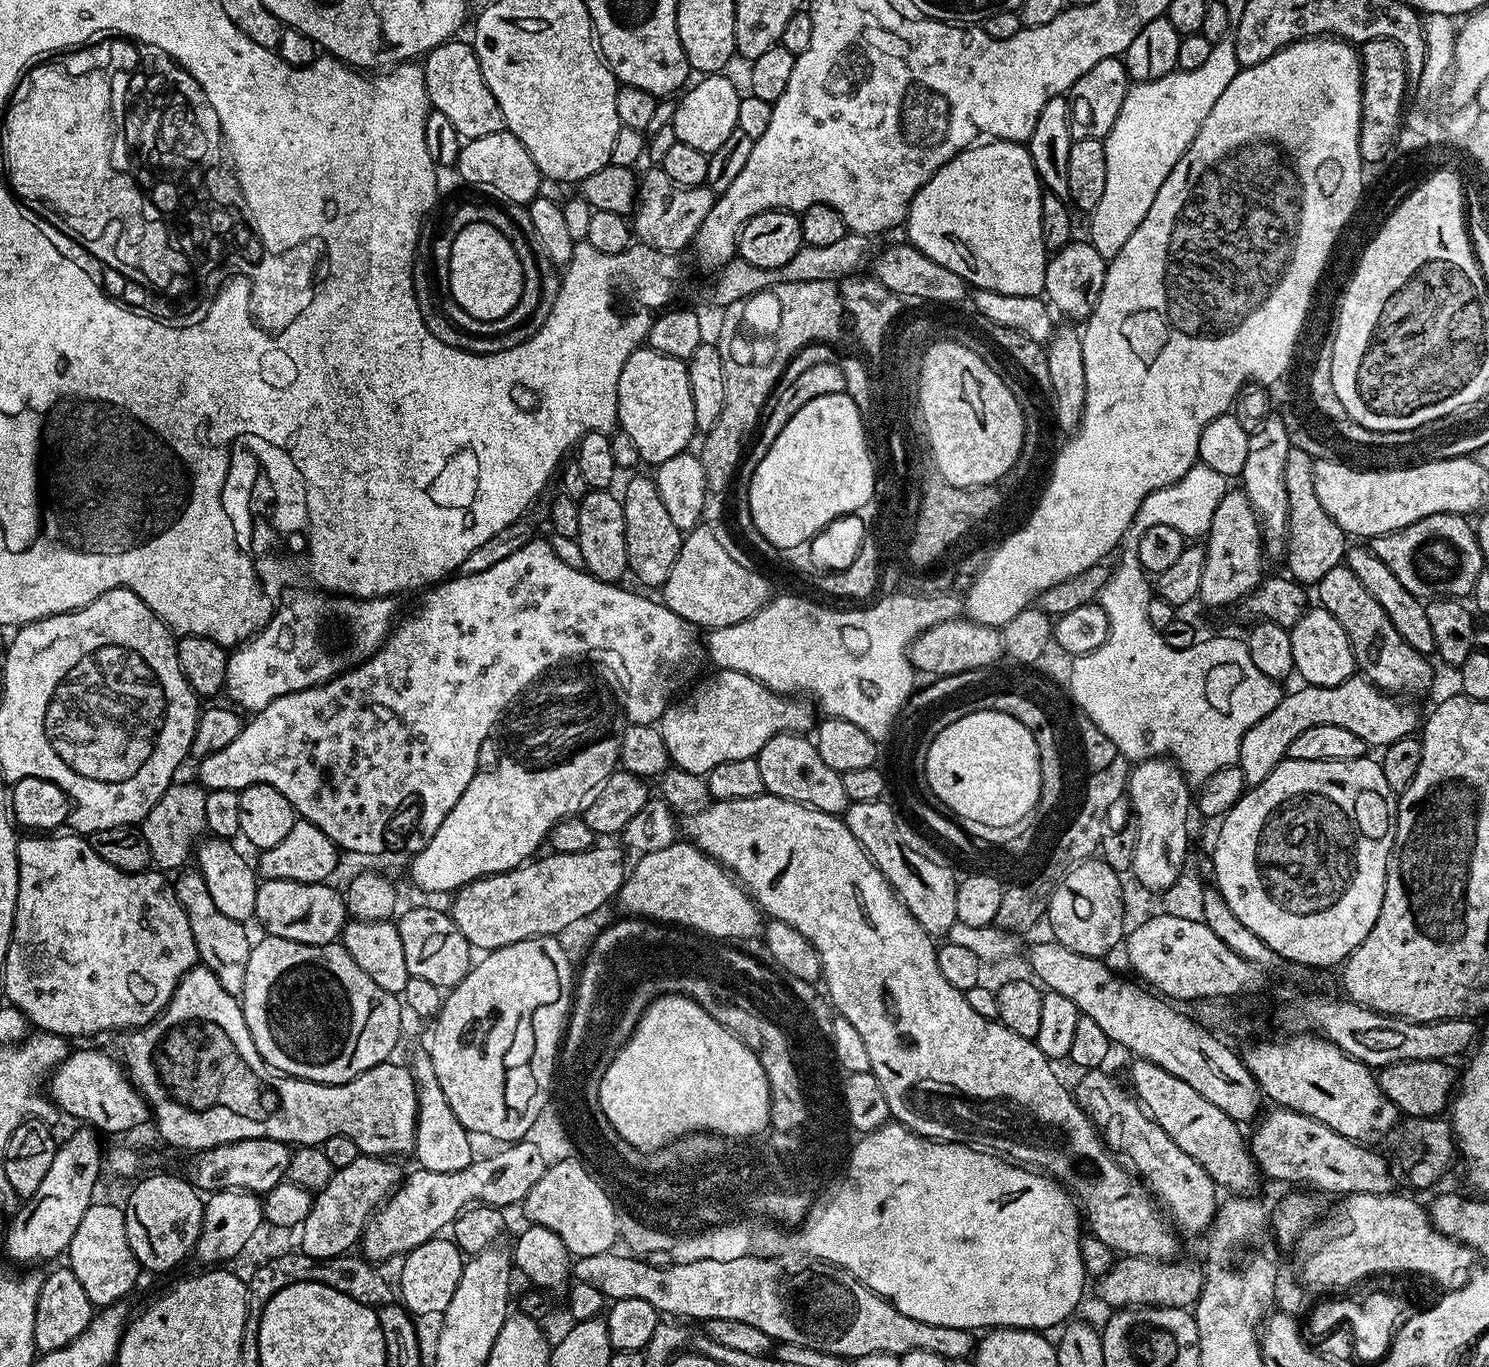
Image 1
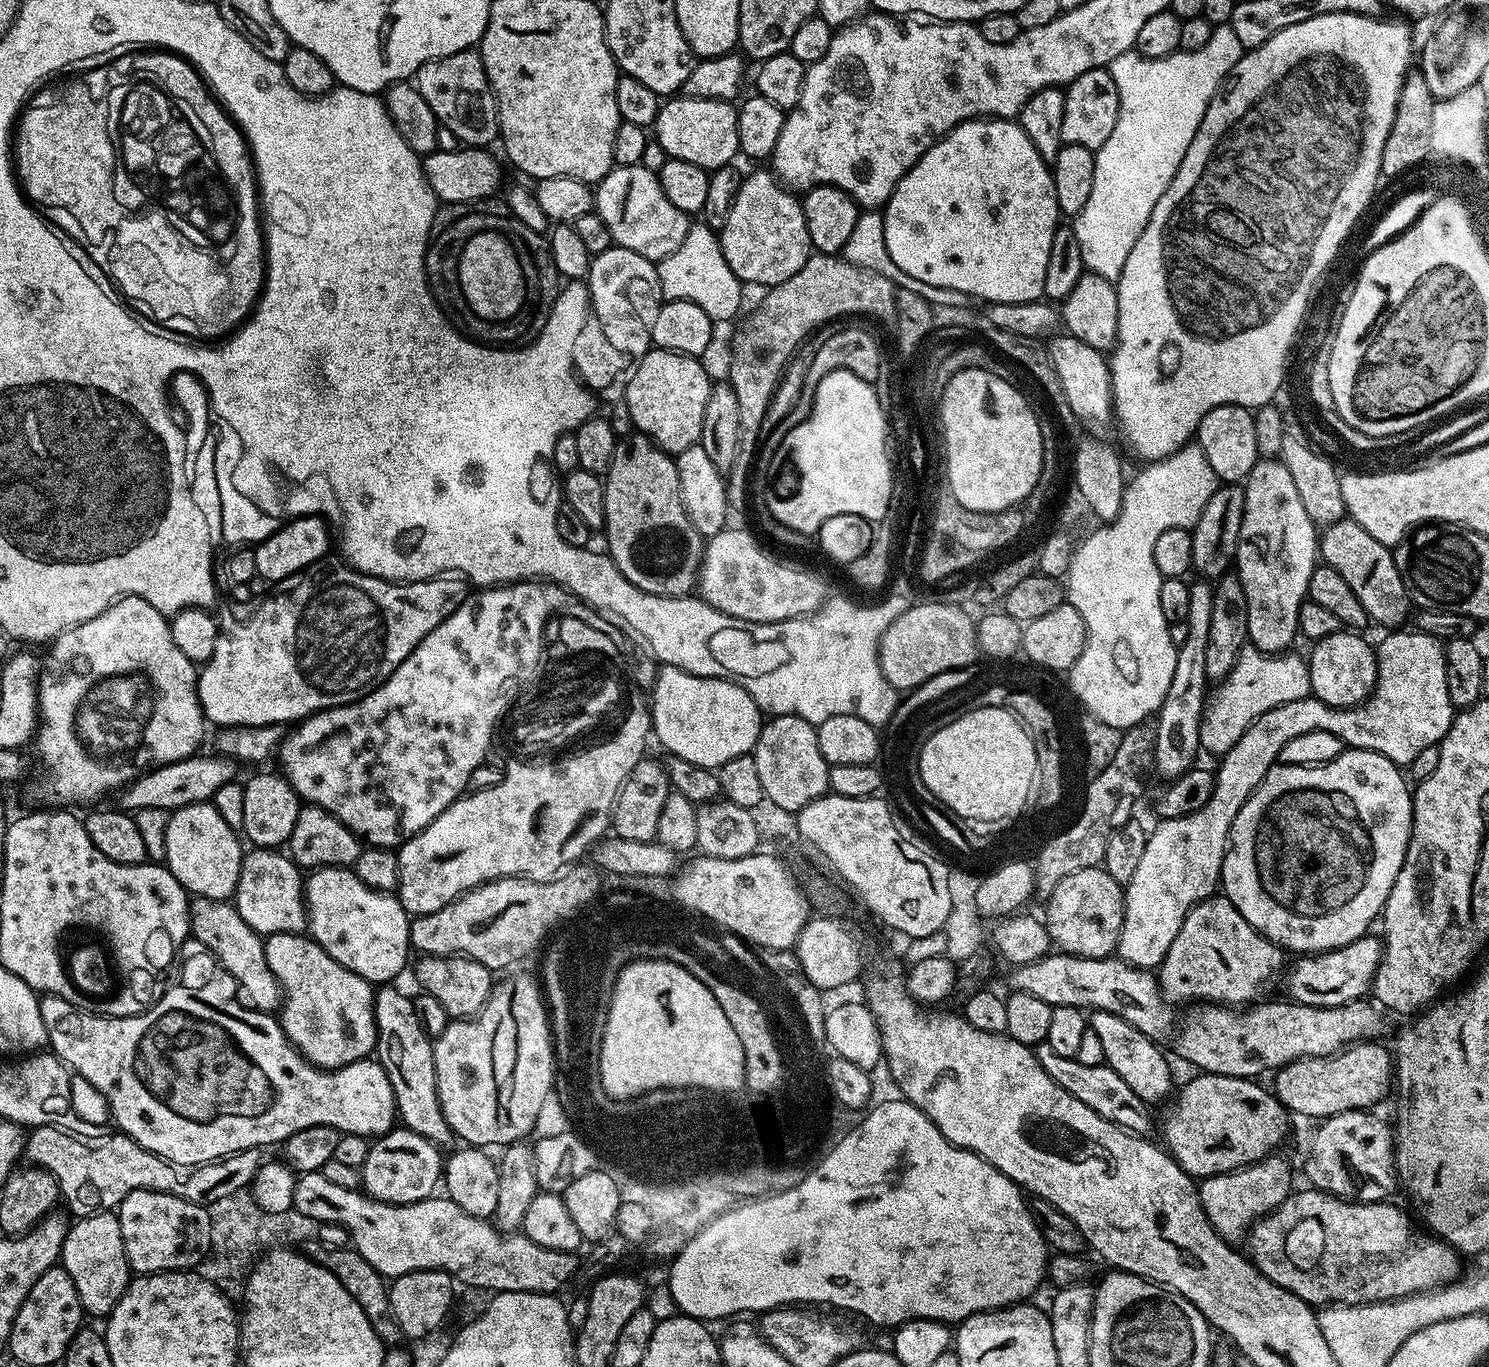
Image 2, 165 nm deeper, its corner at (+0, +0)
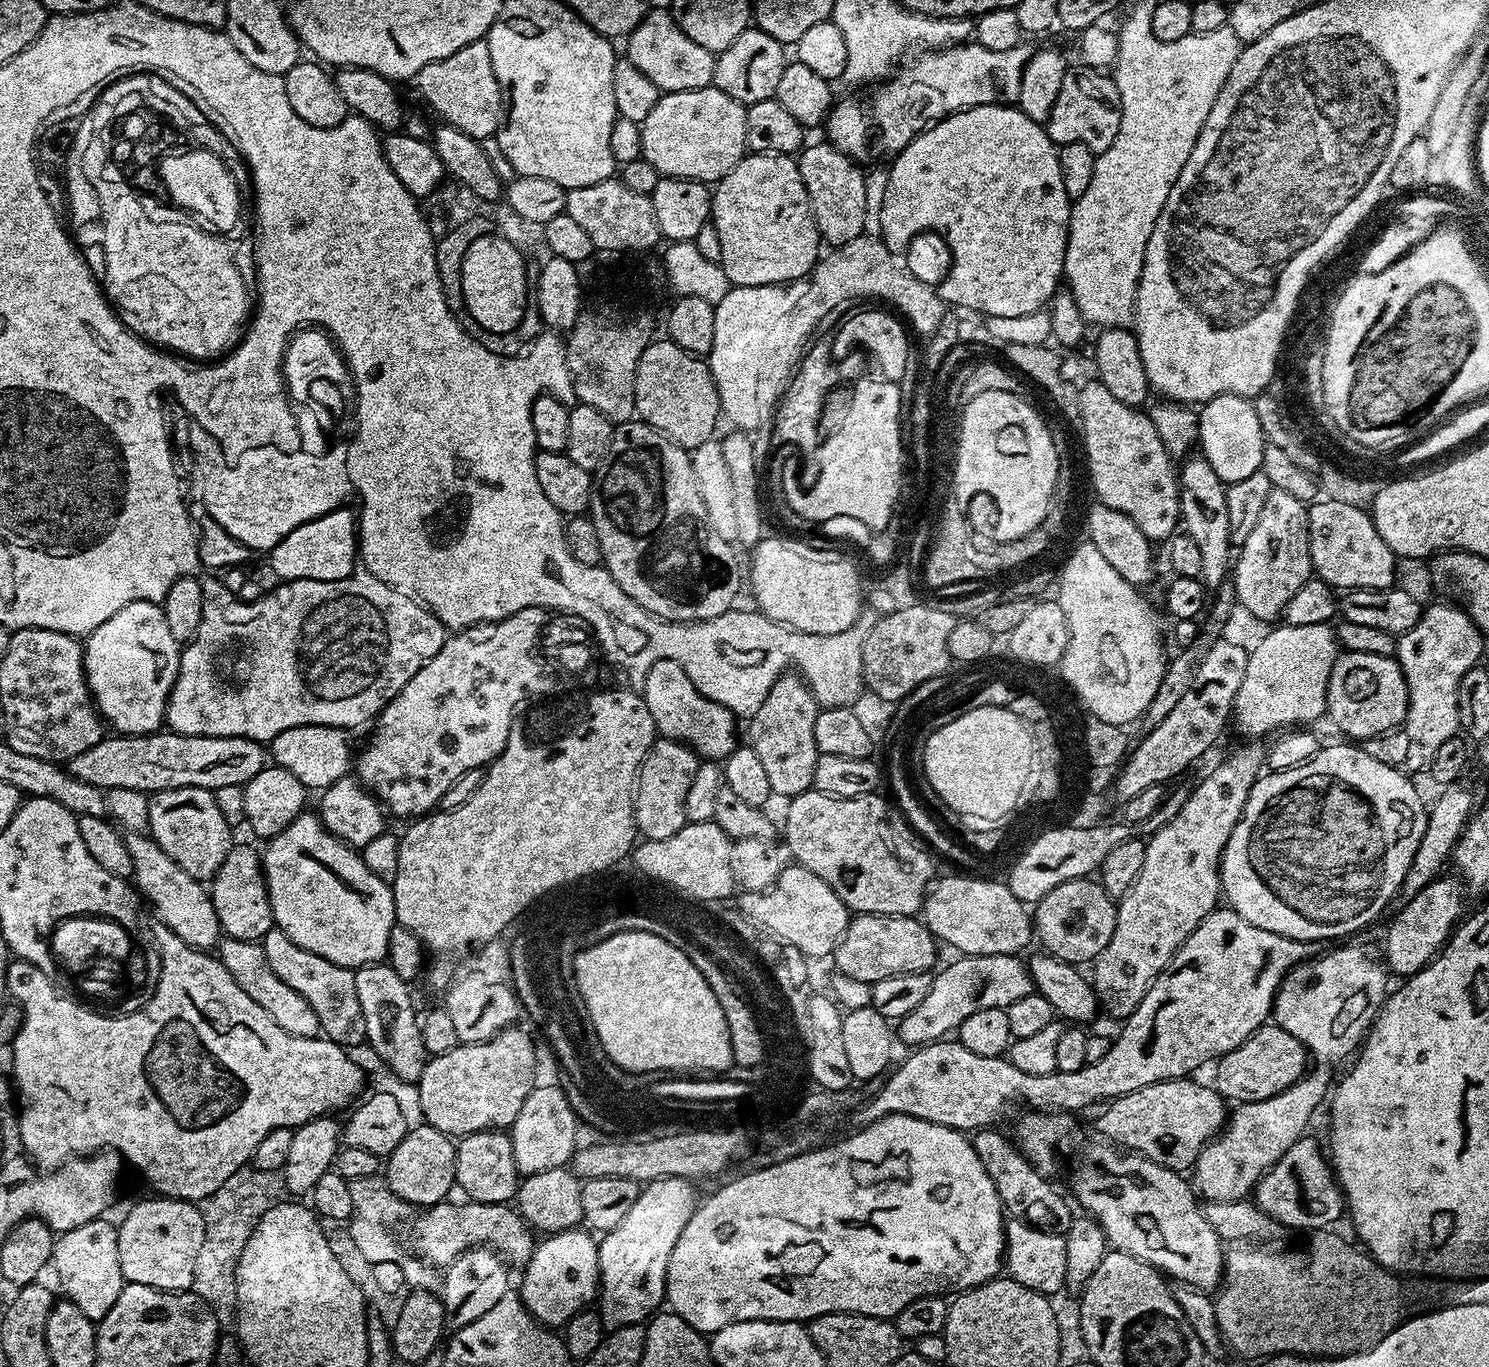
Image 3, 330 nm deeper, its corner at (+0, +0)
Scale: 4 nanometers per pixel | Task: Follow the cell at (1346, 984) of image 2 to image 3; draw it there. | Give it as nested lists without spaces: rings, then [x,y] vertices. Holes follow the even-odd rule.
[[[1456,878],[1444,879],[1432,880],[1413,900],[1407,901],[1403,905],[1404,909],[1393,918],[1392,925],[1388,928],[1388,941],[1384,944],[1383,955],[1386,957],[1387,967],[1393,973],[1396,971],[1400,978],[1413,976],[1420,968],[1425,968],[1433,956],[1447,944],[1458,921],[1465,915],[1466,892],[1461,881]]]

